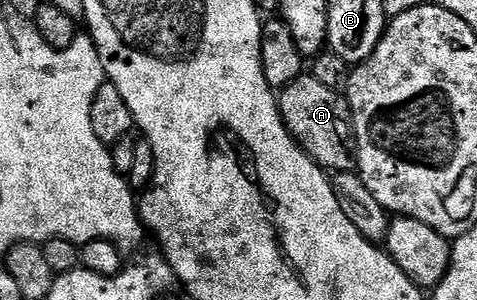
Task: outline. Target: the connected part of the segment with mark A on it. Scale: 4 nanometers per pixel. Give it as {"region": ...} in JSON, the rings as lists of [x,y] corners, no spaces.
{"region":[[[303,74],[292,84],[279,91],[278,110],[285,126],[303,151],[315,163],[333,173],[349,169],[346,156],[346,138],[354,132],[354,117],[351,116],[350,102],[341,91],[325,87],[312,74]]]}

